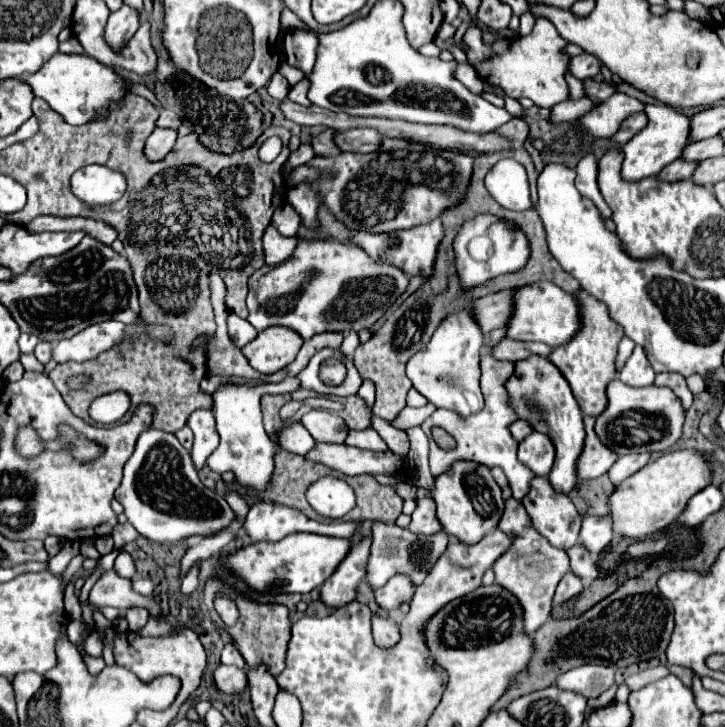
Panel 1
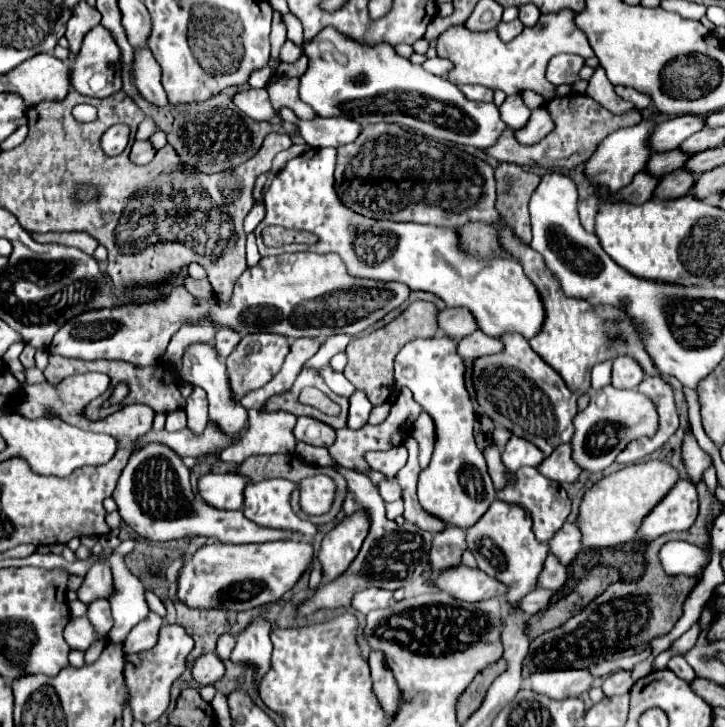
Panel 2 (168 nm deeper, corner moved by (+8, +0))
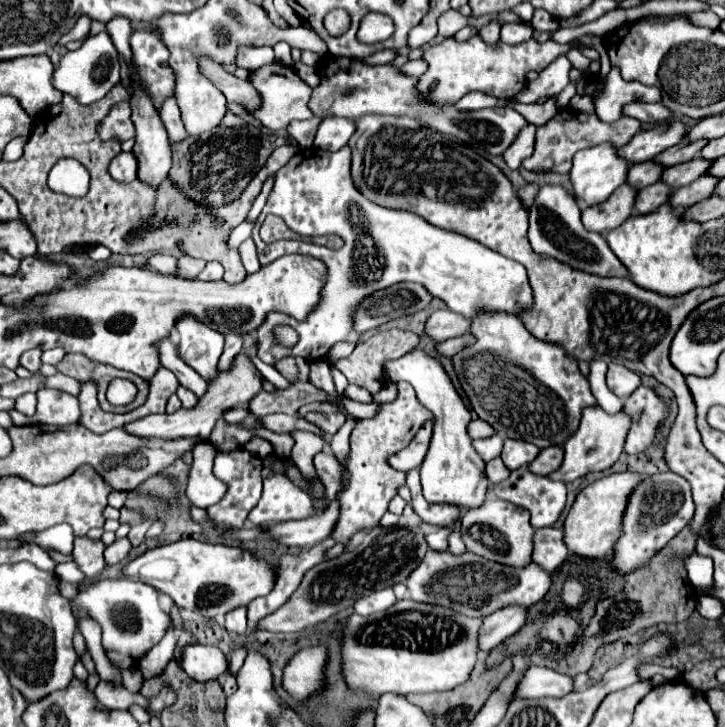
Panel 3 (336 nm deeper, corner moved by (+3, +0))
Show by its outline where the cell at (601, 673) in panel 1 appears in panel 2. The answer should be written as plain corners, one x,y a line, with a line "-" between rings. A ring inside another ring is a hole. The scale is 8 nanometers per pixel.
542,670
534,672
528,678
528,684
534,692
544,694
552,700
564,700
580,696
592,686
594,678
586,670

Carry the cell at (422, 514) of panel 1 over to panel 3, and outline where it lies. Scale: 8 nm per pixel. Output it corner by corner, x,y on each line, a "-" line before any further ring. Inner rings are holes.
413,468
413,470
407,472
405,484
411,490
411,506
425,524
453,526
459,520
459,514
461,514
459,508
453,508
453,506
447,506
447,504
429,504
423,498
419,468

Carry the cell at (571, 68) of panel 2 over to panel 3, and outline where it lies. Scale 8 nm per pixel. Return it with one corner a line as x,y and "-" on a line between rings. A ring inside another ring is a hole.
559,56
555,58
533,82
529,82
529,86
525,86
511,102
523,102
523,104
533,104
541,98
547,96
557,96
561,90
565,90
571,82
569,72
571,72
573,64
569,62
567,56

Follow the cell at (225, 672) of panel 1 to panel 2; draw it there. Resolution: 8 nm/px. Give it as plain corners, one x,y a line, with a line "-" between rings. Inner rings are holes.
214,652
198,656
194,660
194,664
192,664
192,678
200,686
216,684
222,676
224,676
224,664
222,664
222,660

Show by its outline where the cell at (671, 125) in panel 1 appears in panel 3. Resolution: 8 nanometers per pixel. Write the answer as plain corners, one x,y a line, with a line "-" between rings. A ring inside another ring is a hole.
599,144
575,154
569,176
575,196
593,206
605,202
615,188
625,184
627,172
629,162
621,160
617,148
613,144

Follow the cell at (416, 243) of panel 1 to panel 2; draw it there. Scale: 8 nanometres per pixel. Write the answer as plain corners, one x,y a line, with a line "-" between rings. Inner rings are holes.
310,148
304,154
292,158
270,184
264,206
266,216
254,230
260,256
276,256
284,252
336,252
350,276
372,280
396,280
410,286
410,290
432,292
446,302
446,306
464,306
472,312
478,328
498,338
504,332
520,332
524,338
536,336
544,322
544,306
536,286
524,276
520,264
512,258
480,258
466,252
460,244
460,236
452,228
424,226
414,222
390,222
372,220
346,208
336,194
336,148
-
264,226
284,226
294,230
306,230
320,238
318,244
290,244
280,248
268,248
262,240

